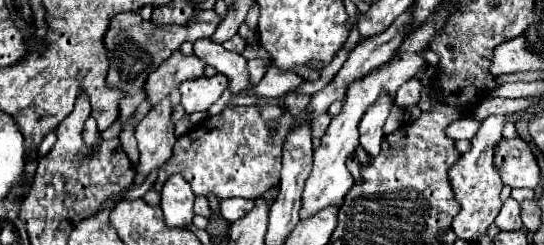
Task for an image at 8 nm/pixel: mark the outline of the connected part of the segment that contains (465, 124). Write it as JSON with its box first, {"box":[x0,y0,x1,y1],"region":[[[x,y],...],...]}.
{"box":[447,116,481,140],"region":[[[467,116],[467,118],[461,118],[459,122],[453,122],[453,124],[447,128],[447,136],[449,136],[449,138],[455,138],[455,140],[461,140],[461,138],[471,140],[471,138],[477,134],[479,126],[481,126],[481,122],[477,122],[477,120],[473,120],[473,118]]]}

